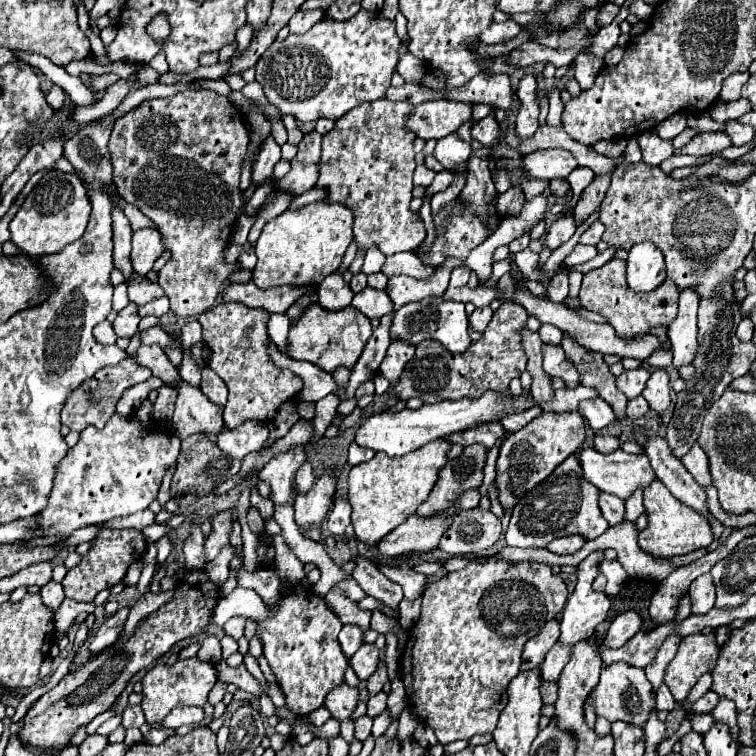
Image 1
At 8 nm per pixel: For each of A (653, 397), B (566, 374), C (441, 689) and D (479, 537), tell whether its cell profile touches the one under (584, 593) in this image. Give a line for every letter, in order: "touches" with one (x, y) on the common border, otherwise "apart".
A: apart
B: apart
C: touches (566, 603)
D: apart

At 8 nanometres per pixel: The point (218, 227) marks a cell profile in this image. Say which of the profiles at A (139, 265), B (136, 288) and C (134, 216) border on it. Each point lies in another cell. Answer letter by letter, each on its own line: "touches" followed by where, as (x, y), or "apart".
A: touches (160, 237)
B: touches (160, 288)
C: touches (140, 212)

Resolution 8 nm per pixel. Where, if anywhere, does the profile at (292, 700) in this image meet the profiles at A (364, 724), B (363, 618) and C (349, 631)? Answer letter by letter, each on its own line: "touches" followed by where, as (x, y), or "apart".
A: apart
B: touches (333, 611)
C: touches (339, 643)

